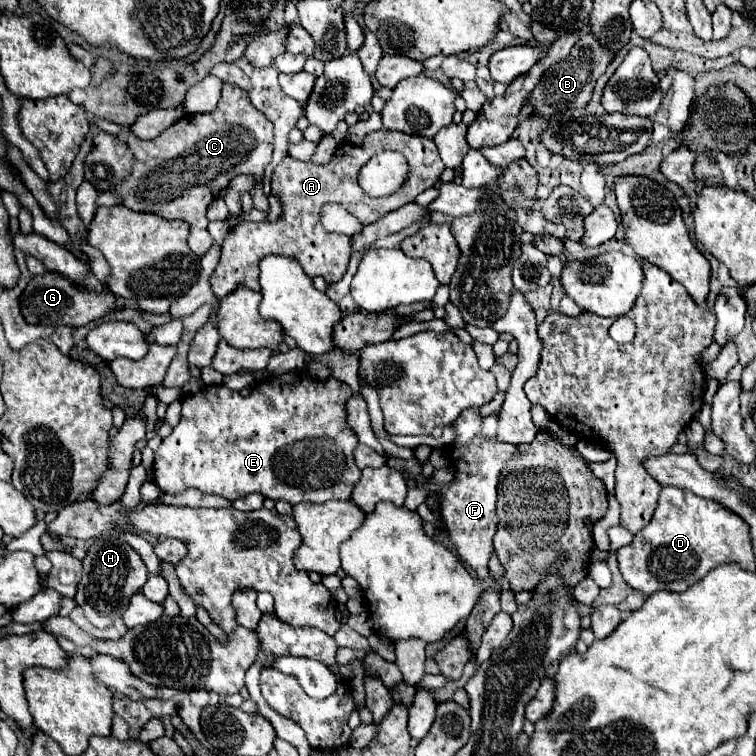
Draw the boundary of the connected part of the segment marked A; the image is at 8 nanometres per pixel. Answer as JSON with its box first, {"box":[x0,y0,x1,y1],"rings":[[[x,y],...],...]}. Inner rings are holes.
{"box":[210,130,444,298],"rings":[[[378,130],[364,138],[360,146],[354,144],[340,144],[336,154],[326,164],[314,164],[314,162],[300,162],[290,156],[286,156],[272,174],[272,194],[282,204],[282,216],[276,222],[240,222],[234,226],[228,236],[222,242],[222,256],[220,262],[210,276],[212,292],[218,298],[224,298],[230,294],[236,286],[244,284],[252,290],[258,290],[258,260],[268,254],[284,254],[300,260],[304,272],[314,278],[322,276],[328,284],[338,282],[348,266],[350,260],[350,238],[342,234],[332,234],[324,230],[320,222],[320,210],[328,202],[342,204],[350,214],[354,214],[364,226],[380,220],[388,212],[412,202],[420,192],[434,186],[444,170],[444,162],[440,160],[436,146],[432,140],[424,136],[410,136],[404,132],[392,132],[392,130]],[[396,150],[402,152],[410,164],[408,172],[408,184],[404,186],[404,192],[396,192],[396,196],[388,196],[384,200],[372,200],[364,194],[364,190],[358,186],[358,172],[360,168],[376,154]]]}

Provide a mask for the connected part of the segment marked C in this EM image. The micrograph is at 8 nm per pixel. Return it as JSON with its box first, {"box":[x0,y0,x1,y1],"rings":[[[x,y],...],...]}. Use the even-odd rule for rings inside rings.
{"box":[112,84,272,256],"rings":[[[222,84],[218,106],[212,112],[182,116],[154,140],[140,140],[130,134],[126,142],[136,156],[136,164],[130,180],[112,192],[116,192],[130,210],[186,220],[190,224],[188,246],[196,256],[204,256],[212,246],[206,208],[234,176],[252,174],[258,180],[252,192],[254,206],[268,210],[268,198],[260,192],[260,180],[272,160],[272,124],[250,104],[246,92],[236,84]]]}

